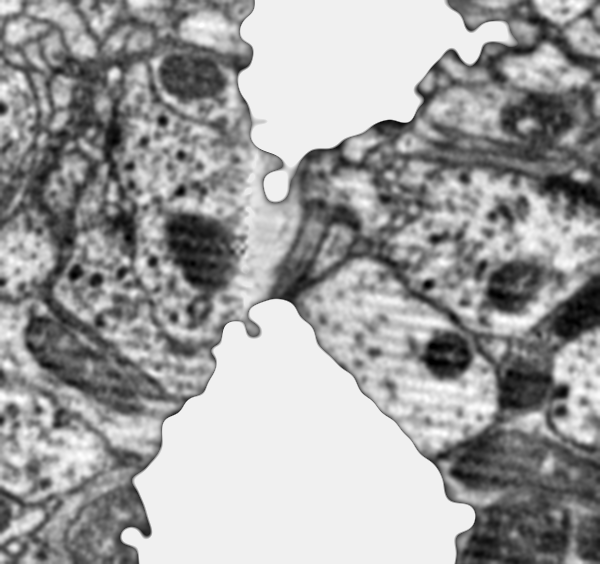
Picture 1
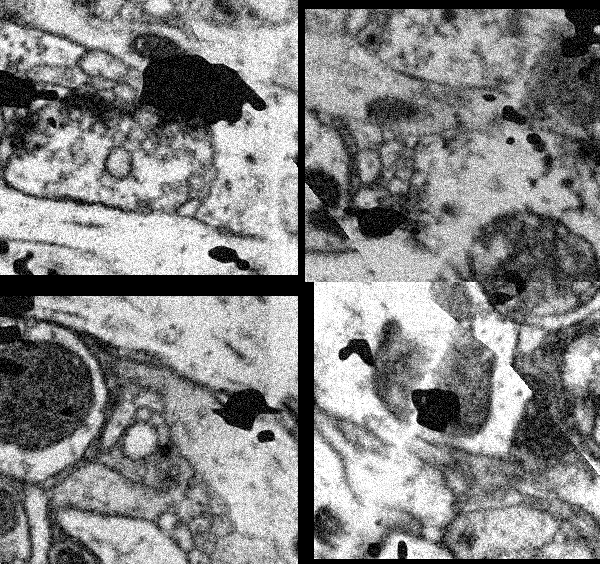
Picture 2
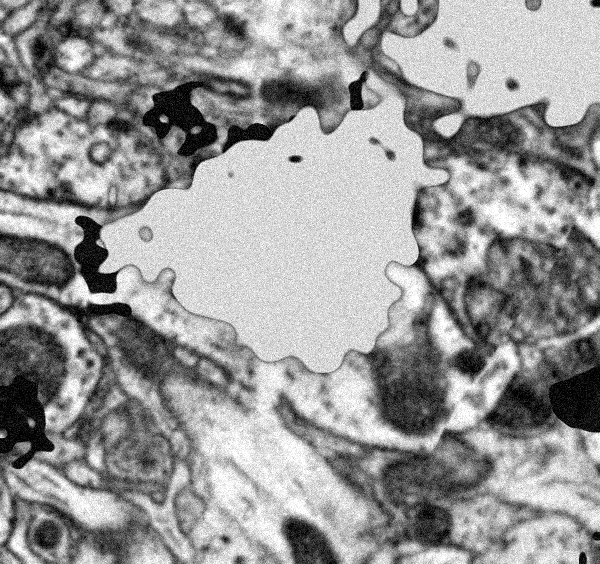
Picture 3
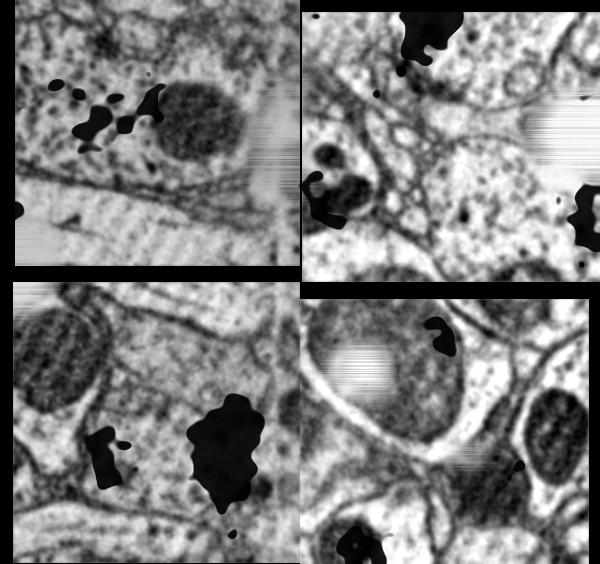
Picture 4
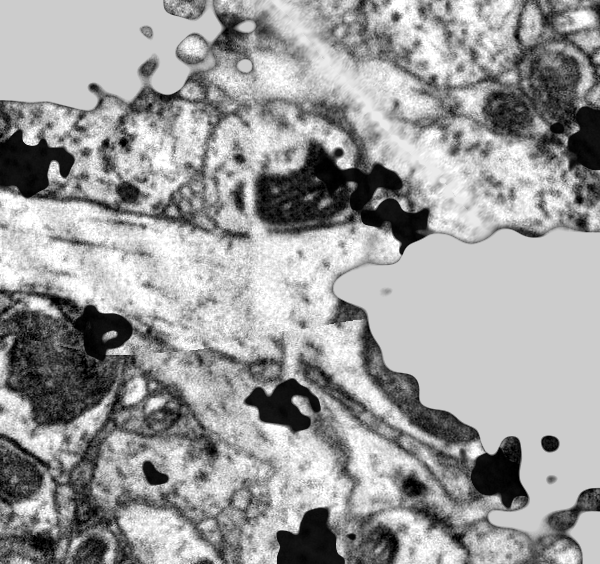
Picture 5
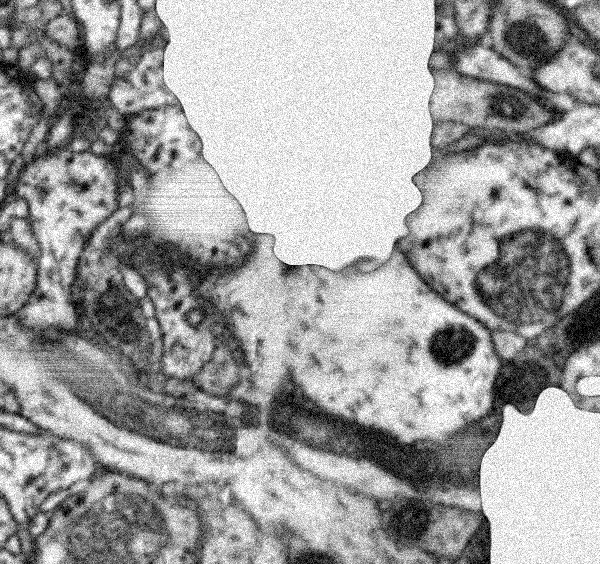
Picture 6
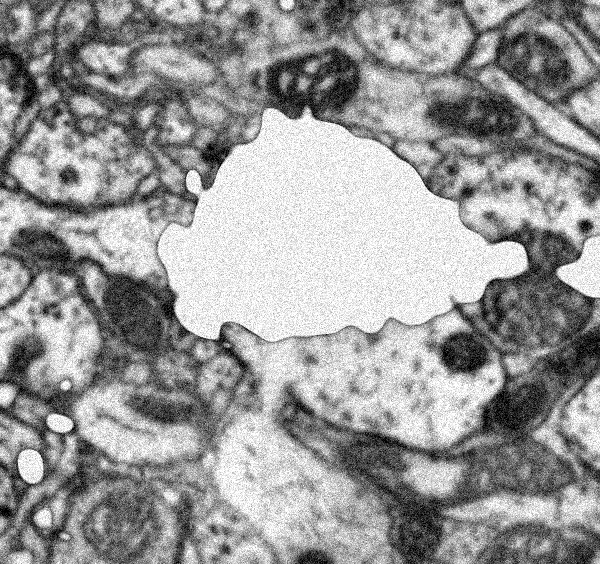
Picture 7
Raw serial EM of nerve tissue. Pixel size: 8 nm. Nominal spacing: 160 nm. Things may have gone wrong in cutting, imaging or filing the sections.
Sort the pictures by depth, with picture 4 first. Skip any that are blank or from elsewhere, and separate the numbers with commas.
4, 5, 2, 3, 7, 6, 1

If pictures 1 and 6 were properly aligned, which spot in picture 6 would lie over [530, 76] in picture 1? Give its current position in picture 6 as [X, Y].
[531, 71]

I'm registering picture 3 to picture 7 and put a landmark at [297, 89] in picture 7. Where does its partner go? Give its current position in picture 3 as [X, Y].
[290, 101]

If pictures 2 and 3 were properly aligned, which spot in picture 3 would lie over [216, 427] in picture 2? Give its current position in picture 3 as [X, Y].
[203, 403]

